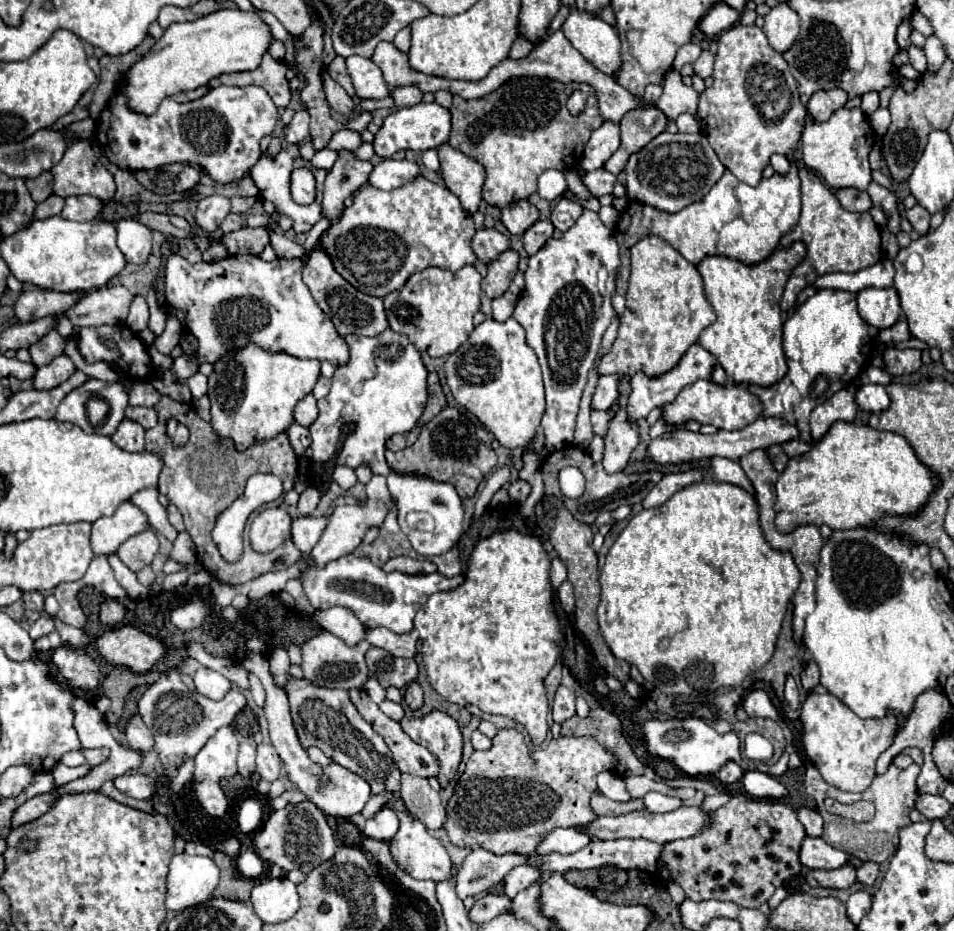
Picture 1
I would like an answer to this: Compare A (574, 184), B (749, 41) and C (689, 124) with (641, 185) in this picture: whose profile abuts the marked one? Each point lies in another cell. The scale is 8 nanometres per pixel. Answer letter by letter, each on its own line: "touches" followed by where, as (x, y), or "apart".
A: apart
B: touches (713, 149)
C: touches (689, 133)

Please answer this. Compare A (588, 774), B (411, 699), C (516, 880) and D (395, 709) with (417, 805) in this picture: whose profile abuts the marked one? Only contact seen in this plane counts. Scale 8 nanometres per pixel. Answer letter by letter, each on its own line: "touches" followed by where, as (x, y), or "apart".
A: touches (446, 816)
B: apart
C: apart
D: apart

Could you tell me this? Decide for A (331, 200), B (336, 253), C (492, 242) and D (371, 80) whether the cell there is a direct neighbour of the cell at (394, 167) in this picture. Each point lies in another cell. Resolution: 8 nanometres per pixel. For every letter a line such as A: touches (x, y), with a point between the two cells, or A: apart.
A: touches (369, 175)
B: touches (396, 187)
C: apart
D: apart

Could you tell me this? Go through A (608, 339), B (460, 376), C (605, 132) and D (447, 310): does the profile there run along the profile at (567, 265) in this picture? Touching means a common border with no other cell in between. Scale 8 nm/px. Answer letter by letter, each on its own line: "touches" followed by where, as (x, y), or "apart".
A: touches (603, 334)
B: touches (539, 365)
C: apart
D: apart

